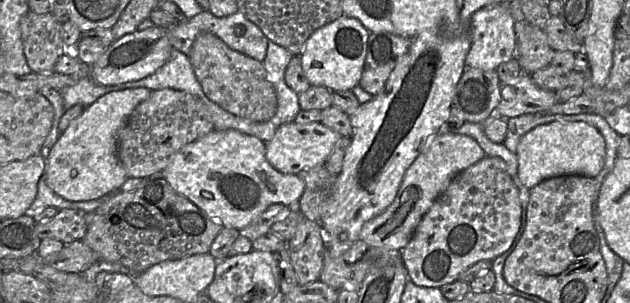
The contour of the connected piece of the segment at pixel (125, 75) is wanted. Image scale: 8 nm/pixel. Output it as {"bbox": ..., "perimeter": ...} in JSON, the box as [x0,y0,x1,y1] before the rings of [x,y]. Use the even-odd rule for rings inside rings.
{"bbox":[90,25,172,86],"perimeter":[[[150,25],[116,39],[91,67],[90,76],[103,86],[119,85],[148,77],[162,67],[169,59],[172,45],[167,30]]]}

